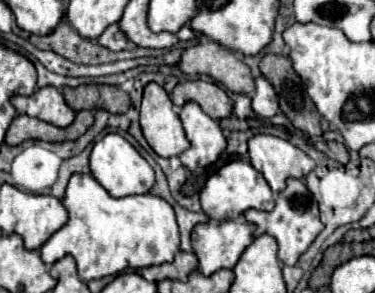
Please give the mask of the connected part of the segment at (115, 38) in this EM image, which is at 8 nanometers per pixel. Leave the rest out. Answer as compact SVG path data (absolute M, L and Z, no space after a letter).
M112 24L96 42L108 50L126 50L128 48L128 38L124 36L124 32L120 30L118 24Z

